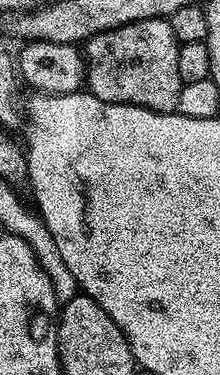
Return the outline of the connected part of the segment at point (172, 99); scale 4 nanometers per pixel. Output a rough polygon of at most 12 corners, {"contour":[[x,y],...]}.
{"contour":[[165,18],[84,44],[89,93],[177,111],[180,43]]}

